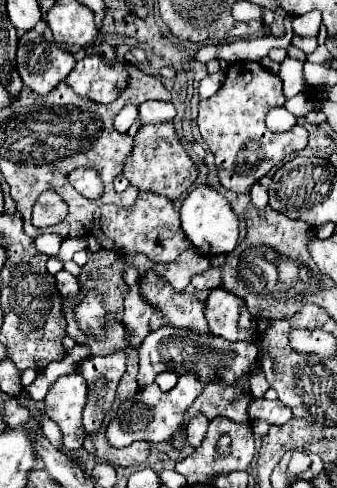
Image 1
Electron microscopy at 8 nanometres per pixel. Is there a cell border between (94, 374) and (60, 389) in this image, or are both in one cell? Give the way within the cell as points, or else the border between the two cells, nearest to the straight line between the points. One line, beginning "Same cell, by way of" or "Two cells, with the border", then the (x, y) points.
Two cells, with the border (76, 373), (80, 374), (87, 383), (88, 398), (82, 411), (82, 423), (87, 436)

